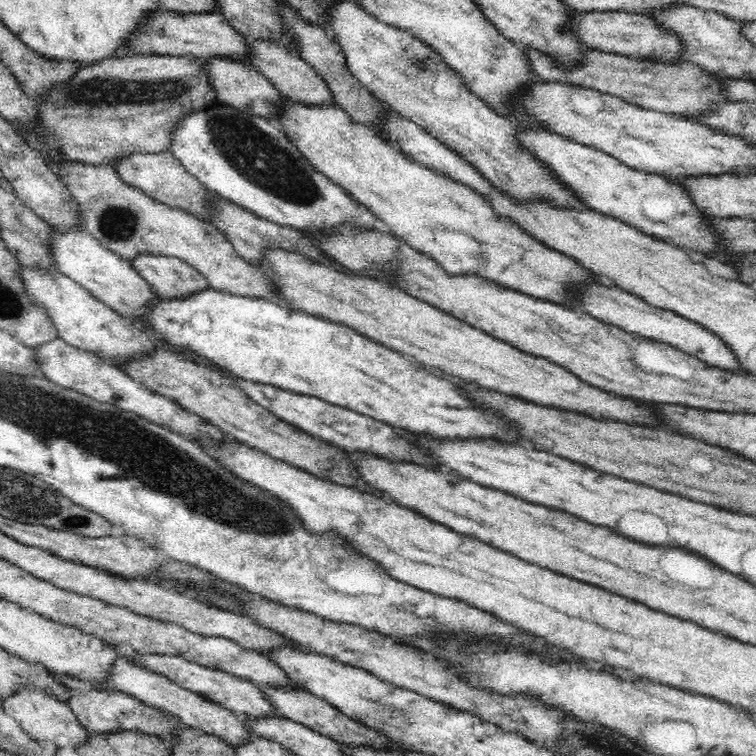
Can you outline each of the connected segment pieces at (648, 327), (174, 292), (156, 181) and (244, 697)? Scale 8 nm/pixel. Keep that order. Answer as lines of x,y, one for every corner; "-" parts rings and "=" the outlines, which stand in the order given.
596,277
596,280
592,278
586,284
583,282
568,284
568,286
564,286
564,293
566,293
564,304
569,304
571,308
582,308
586,314
599,322
616,326
642,339
648,338
654,342
673,346
673,348
682,350
685,354
698,358
698,361
718,370
726,370
730,373
748,373
740,367
740,362
736,359
736,354
730,349
730,346
726,345
724,340
721,340
708,328
693,322
690,318
680,316
673,310
652,306
638,295
625,291
603,278
=
140,252
130,260
130,265
159,298
188,296
209,286
199,270
176,257
=
170,151
124,154
124,156
116,158
110,165
118,173
120,181
126,185
142,190
148,197
158,202
163,202
171,207
183,208
198,218
208,221
206,194
209,190
182,167
=
134,653
134,662
142,664
142,666
165,676
178,686
198,693
201,697
207,698
213,703
222,705
231,712
237,714
249,714
250,716
268,716
274,715
274,707
270,705
268,697
264,697
264,693
260,691
260,687
252,681
243,679
222,670
210,669
207,666
190,662
186,658
170,654
158,653

